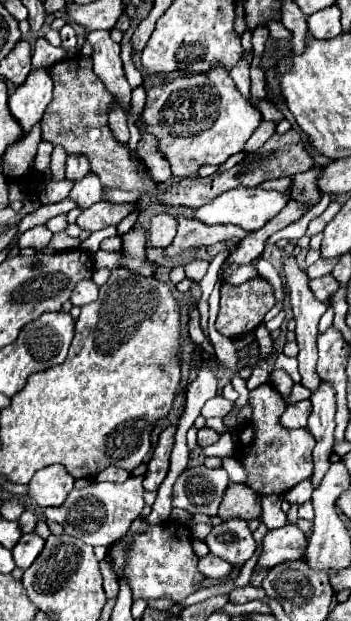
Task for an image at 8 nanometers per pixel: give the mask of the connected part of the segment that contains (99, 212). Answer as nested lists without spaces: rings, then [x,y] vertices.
[[[100,201],[100,203],[84,209],[80,213],[80,217],[76,219],[76,225],[82,231],[100,231],[104,227],[118,225],[128,215],[128,211],[130,211],[130,203],[118,205],[118,203]]]

